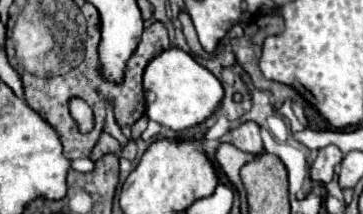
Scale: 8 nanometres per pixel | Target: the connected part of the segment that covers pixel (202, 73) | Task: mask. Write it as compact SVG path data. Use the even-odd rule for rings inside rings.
M177 47L163 51L147 65L143 75L143 87L147 117L173 131L185 131L207 121L217 111L223 99L223 87L219 79L211 71L201 67L189 53Z

